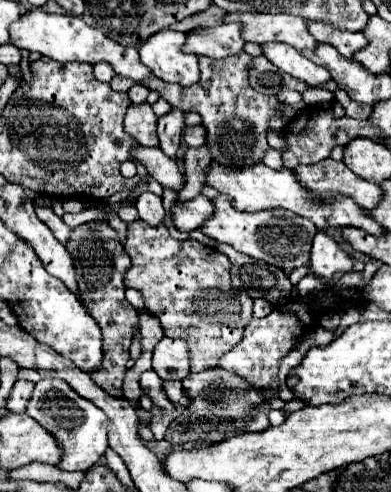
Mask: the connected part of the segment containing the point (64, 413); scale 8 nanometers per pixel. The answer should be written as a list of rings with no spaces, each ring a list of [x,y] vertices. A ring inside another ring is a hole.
[[[60,379],[38,381],[26,413],[34,417],[40,425],[48,427],[48,431],[64,447],[64,457],[58,467],[66,471],[90,469],[108,449],[108,417],[104,415],[104,411],[92,405],[88,399],[80,397],[68,383]]]

